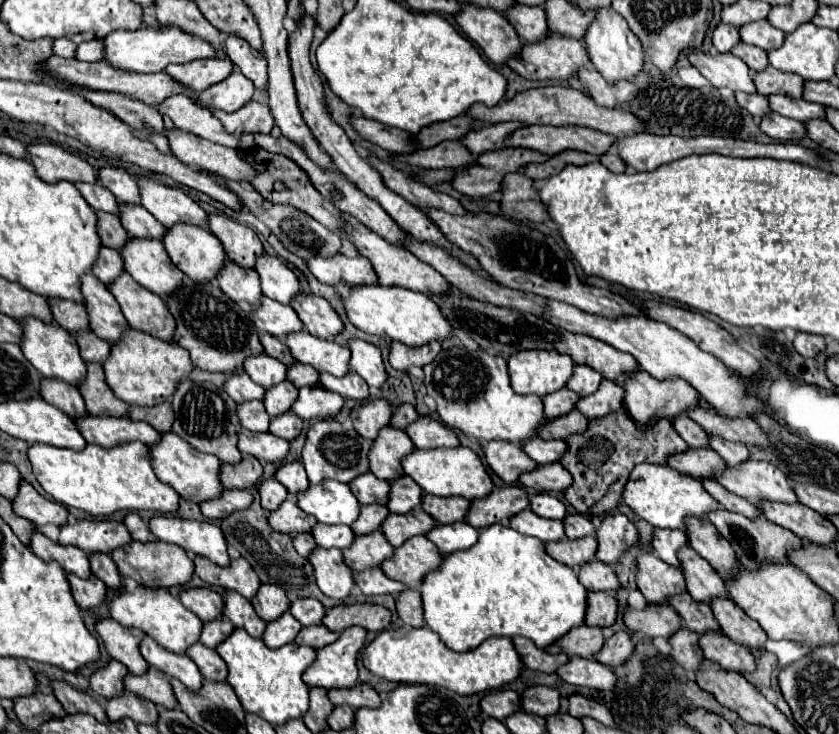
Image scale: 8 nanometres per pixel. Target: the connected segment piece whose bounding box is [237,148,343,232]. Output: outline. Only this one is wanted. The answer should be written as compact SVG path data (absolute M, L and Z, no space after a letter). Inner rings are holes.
M263 148L237 150L237 154L239 154L239 158L243 158L245 162L249 162L249 164L257 170L255 180L249 180L249 184L251 184L263 198L267 198L267 200L271 200L271 202L279 202L279 204L291 204L291 206L295 206L297 210L307 212L309 216L313 216L315 220L319 220L319 222L321 222L323 226L327 226L329 230L335 230L335 232L337 232L337 230L341 228L341 222L339 222L339 220L343 220L343 214L341 214L333 204L327 204L327 200L325 200L319 192L315 192L315 188L313 188L309 176L305 176L305 172L301 172L301 168L299 168L293 160L285 158L283 154L271 154L271 152L263 150ZM275 182L281 182L285 188L283 188L283 190L275 190L275 186L273 186Z

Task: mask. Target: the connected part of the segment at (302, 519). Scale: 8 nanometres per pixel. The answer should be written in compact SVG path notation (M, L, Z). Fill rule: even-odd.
M293 498L283 502L275 512L267 514L267 522L271 524L273 530L285 532L285 534L295 534L295 532L309 532L315 526L315 518L307 516Z

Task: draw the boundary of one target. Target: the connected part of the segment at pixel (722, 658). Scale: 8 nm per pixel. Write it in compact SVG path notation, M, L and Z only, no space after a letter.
M721 630L703 632L699 636L699 648L703 650L707 660L721 664L725 670L733 670L739 674L755 670L755 660L749 648L743 648L743 644L735 644L731 638L723 636Z

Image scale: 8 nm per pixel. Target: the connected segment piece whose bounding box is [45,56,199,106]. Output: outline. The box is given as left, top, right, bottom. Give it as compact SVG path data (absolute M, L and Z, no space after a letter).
M51 56L45 62L45 70L59 80L67 80L71 84L79 84L79 86L87 86L93 90L105 90L105 92L119 92L119 94L129 94L145 104L157 106L163 100L167 100L167 96L175 96L175 94L185 94L191 100L197 100L199 94L195 94L191 88L179 84L175 78L167 76L167 72L157 72L157 74L139 74L139 72L119 72L117 68L111 68L111 64L107 64L105 60L99 62L81 62L81 60L67 60L67 58L59 58L59 56Z

